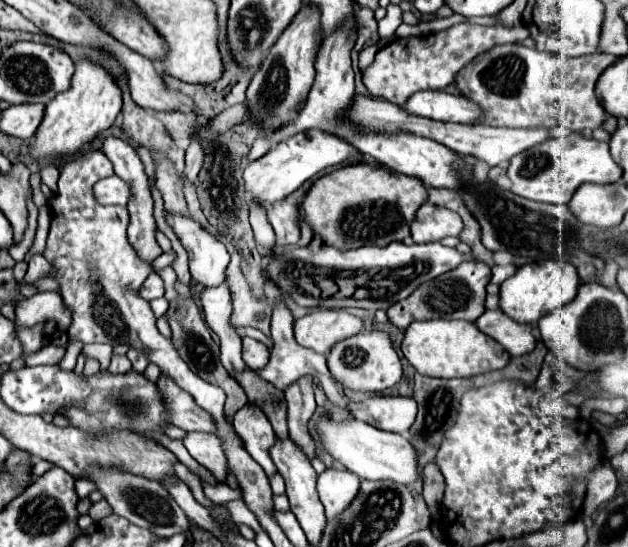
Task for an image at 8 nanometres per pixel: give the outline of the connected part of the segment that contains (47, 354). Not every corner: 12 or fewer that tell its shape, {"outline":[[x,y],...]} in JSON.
{"outline":[[48,345],[26,357],[27,366],[55,365],[66,348]]}

